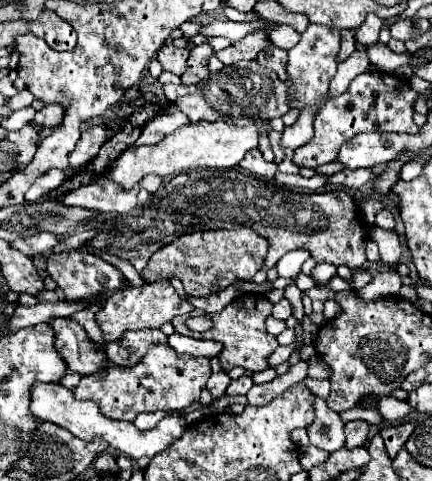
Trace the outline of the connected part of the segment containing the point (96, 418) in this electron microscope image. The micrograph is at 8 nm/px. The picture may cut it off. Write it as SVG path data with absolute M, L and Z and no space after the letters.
M35 382L33 390L31 390L31 412L41 420L49 420L49 422L69 430L73 436L77 436L85 442L91 442L95 438L103 438L109 442L111 448L115 448L135 460L141 456L153 458L155 454L163 452L167 446L171 446L171 442L175 442L175 438L181 438L183 430L187 428L185 418L165 416L157 424L157 428L141 432L131 422L119 422L119 420L111 420L111 418L103 416L99 412L99 406L95 406L95 402L79 402L69 388L65 388L61 384L43 384L43 382Z

